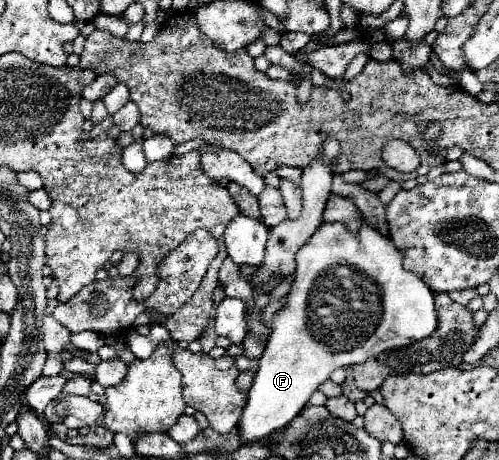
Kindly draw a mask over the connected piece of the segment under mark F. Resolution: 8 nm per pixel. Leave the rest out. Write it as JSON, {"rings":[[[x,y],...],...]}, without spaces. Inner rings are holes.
{"rings":[[[364,216],[360,222],[358,232],[350,232],[346,224],[340,222],[322,222],[312,238],[296,252],[294,282],[286,294],[286,304],[274,314],[272,334],[258,360],[258,372],[240,418],[242,444],[260,440],[270,432],[284,428],[336,368],[366,362],[380,352],[408,346],[436,330],[434,294],[430,288],[426,288],[420,276],[404,270],[404,254],[388,236],[372,228]]]}

